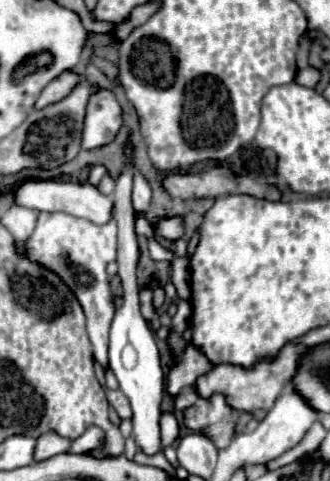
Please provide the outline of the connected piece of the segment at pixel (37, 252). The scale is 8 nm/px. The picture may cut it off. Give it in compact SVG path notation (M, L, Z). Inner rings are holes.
M41 212L35 232L27 242L19 242L19 250L27 254L29 260L43 264L45 268L59 274L59 278L77 294L85 316L87 316L87 332L93 344L95 360L101 364L103 370L109 368L107 364L107 340L109 340L109 326L115 314L113 294L109 290L109 278L105 272L107 262L115 260L117 254L117 224L115 220L95 226L89 220L75 218L65 212Z

